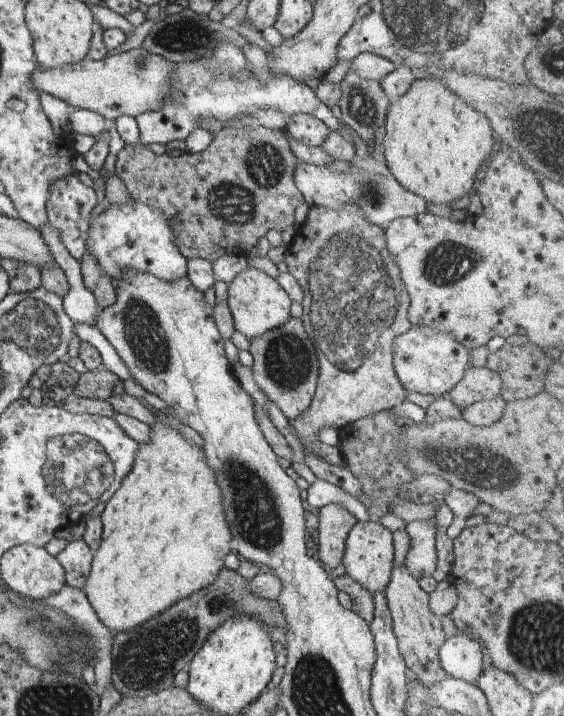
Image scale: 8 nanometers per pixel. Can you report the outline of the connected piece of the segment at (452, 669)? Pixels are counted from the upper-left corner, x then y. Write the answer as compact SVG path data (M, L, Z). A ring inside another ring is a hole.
M459 632L444 641L439 659L448 676L475 683L482 671L482 646L476 639Z

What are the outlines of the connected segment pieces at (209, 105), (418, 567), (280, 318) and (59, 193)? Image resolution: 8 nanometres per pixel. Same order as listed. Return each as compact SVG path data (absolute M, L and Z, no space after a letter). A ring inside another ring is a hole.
M220 43L212 56L202 56L193 63L176 64L171 75L171 92L165 96L163 106L157 111L143 112L135 119L139 128L140 143L183 141L196 128L202 127L215 135L223 125L238 116L254 116L254 112L272 109L283 112L287 117L306 113L325 122L331 131L344 130L343 122L332 113L329 106L318 100L313 89L296 82L286 75L271 74L265 88L252 73L241 47ZM198 124L201 124L200 126Z
M430 520L411 521L405 531L411 542L409 559L406 561L406 570L415 578L428 578L436 570L436 546L434 527Z
M246 267L228 287L227 303L233 316L236 330L252 340L266 331L284 324L290 317L292 300L282 285L260 269Z
M76 171L58 179L57 183L52 183L49 190L49 197L45 206L47 222L60 231L64 246L76 260L80 261L87 249L86 241L92 216L99 210L96 203L96 191L94 188L84 185L78 179Z

